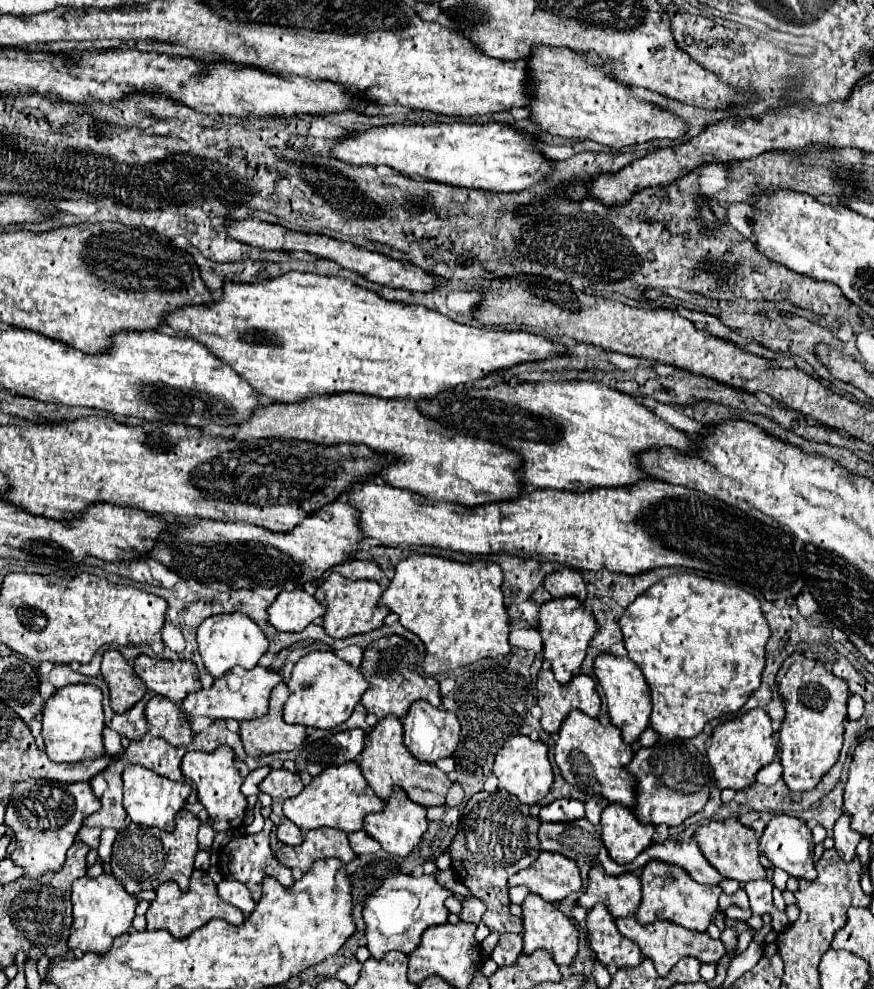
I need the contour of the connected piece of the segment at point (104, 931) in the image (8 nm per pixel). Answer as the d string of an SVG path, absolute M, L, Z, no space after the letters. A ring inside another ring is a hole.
M108 875L96 879L82 877L72 887L72 905L74 905L74 923L68 939L70 949L80 949L82 953L106 953L110 951L116 937L128 933L134 919L134 909L138 905L136 897L126 893L126 889Z

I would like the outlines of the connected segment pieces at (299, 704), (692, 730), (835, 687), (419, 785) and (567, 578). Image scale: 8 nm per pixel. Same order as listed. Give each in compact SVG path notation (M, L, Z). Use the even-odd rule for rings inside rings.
M310 651L294 665L288 687L290 697L284 705L286 723L300 723L316 729L334 729L352 715L356 703L368 689L368 683L358 669L342 661L334 651Z
M678 571L638 595L620 617L620 627L628 657L642 669L652 691L654 707L650 727L664 739L696 737L708 721L738 711L760 687L770 627L760 609L760 601L742 587L700 577L690 571Z
M792 653L780 667L776 675L776 685L780 697L784 701L784 721L780 727L780 763L784 767L782 779L792 791L808 791L814 789L822 775L838 761L842 749L844 735L844 719L846 719L846 703L848 703L848 685L844 679L836 677L822 663L804 657L802 653Z
M388 715L382 721L376 723L376 727L368 735L368 743L364 745L362 751L362 761L360 761L362 773L368 781L368 785L374 789L374 793L380 799L390 799L394 787L402 787L408 797L422 805L422 807L436 807L436 805L446 805L446 793L452 787L452 781L444 771L440 771L434 763L422 763L406 751L406 745L402 743L402 723L398 717Z
M560 567L552 573L546 575L544 579L544 589L552 595L552 597L578 597L584 599L586 597L586 587L582 581L582 575L578 569L572 567Z

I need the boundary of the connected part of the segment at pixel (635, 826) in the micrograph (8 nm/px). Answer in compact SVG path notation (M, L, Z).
M608 805L602 811L602 841L610 857L624 865L632 863L650 843L656 827L638 823L636 815L624 805Z

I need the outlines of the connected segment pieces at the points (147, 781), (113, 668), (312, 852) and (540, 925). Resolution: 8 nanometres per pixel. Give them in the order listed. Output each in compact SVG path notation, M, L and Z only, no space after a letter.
M142 765L126 767L126 771L122 773L122 781L124 781L124 809L134 823L140 823L146 827L160 827L166 831L174 829L174 817L184 807L190 791L192 791L192 787L188 783L172 781Z
M106 651L102 659L102 677L110 687L110 705L116 713L128 711L146 695L146 685L120 651Z
M314 829L306 833L306 839L302 845L284 845L278 853L276 853L278 861L290 869L298 867L302 871L308 871L314 861L318 859L330 859L336 857L342 863L350 863L356 853L352 851L350 843L348 843L348 835L342 833L340 829Z
M528 895L522 903L524 909L524 953L532 955L536 949L550 951L558 965L572 965L574 957L578 955L580 945L580 931L576 925L552 903L544 901L540 895Z

